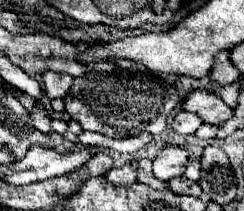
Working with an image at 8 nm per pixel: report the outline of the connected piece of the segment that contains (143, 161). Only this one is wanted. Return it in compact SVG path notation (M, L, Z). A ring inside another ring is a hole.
M136 158L130 164L136 164L136 168L138 168L138 180L140 182L148 184L150 188L160 188L160 190L168 188L164 182L158 182L154 178L154 174L152 174L152 160L148 160L148 158Z

